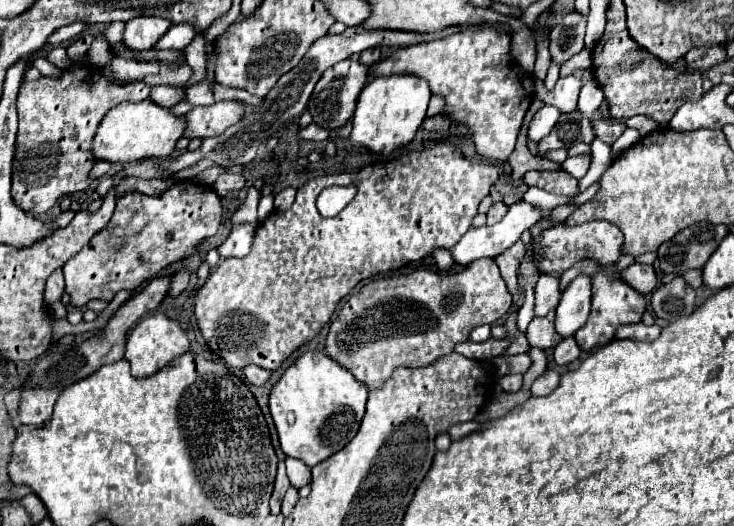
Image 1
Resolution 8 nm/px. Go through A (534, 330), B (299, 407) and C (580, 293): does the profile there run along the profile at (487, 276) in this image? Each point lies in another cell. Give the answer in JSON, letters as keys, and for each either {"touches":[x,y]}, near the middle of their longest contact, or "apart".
{"A":"apart","B":{"touches":[346,369]},"C":"apart"}

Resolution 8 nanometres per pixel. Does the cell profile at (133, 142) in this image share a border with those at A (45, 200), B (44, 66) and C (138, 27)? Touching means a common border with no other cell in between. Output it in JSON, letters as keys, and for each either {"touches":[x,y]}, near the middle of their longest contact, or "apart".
{"A":{"touches":[101,121]},"B":"apart","C":"apart"}

